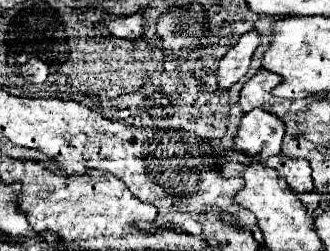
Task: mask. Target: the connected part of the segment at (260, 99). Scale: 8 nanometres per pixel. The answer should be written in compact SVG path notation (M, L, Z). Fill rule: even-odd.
M261 69L257 75L253 75L239 93L239 107L243 111L251 111L255 107L265 107L273 103L271 91L275 85L281 83L281 77Z

